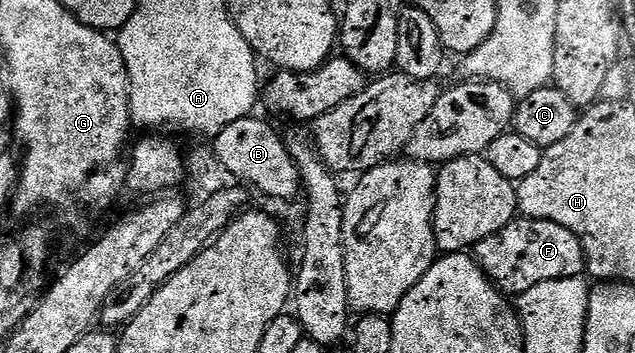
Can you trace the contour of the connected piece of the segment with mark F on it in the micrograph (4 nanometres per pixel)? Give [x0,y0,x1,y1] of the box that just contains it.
[472,217,586,297]

